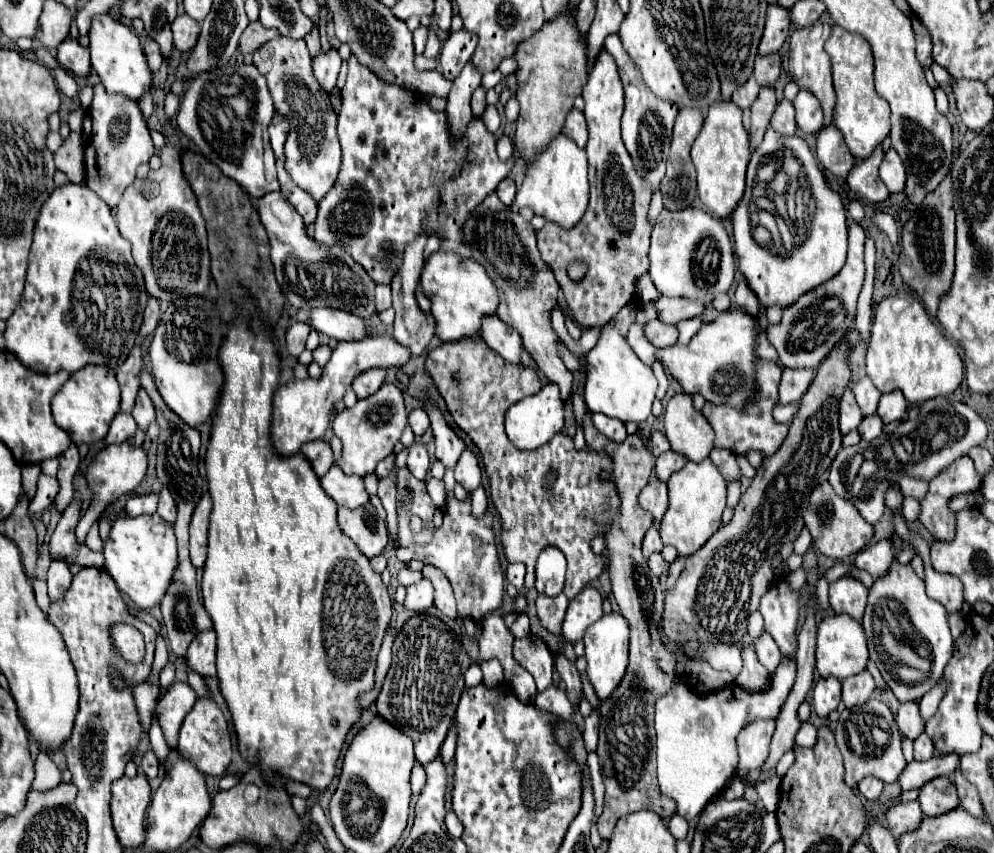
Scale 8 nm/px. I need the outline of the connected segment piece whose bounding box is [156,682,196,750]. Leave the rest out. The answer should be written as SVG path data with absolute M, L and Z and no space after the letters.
M186 682L172 684L166 694L156 704L156 720L162 728L164 740L170 750L176 750L178 744L178 730L186 716L186 712L194 706L196 692L188 688Z

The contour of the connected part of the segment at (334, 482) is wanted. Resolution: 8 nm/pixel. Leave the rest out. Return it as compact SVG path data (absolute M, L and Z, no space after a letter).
M336 464L324 478L320 478L320 484L324 492L344 508L360 508L370 500L364 490L364 480L360 476L346 476Z

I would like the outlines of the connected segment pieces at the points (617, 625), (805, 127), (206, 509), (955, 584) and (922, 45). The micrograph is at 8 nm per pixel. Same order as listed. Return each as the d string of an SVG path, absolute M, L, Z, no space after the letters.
M616 612L602 616L602 620L592 624L584 634L584 648L586 648L584 656L588 660L586 674L600 700L608 700L608 696L612 696L614 688L618 688L620 680L624 678L626 664L628 664L628 636L630 636L628 622L624 620L622 614Z
M800 90L794 100L794 108L796 108L796 126L802 132L816 134L822 128L822 108L814 94Z
M204 494L194 510L192 524L190 524L190 558L196 568L202 568L206 562L210 512L212 512L212 500L210 500L210 494Z
M924 556L924 566L926 566L926 592L928 592L928 596L938 600L946 608L946 612L958 612L964 604L960 580L952 574L938 574L936 570L932 570L928 556Z
M910 12L910 18L912 18L914 34L916 34L916 56L924 68L930 68L934 60L932 60L932 42L930 42L928 30L924 30L924 24L920 24L912 12Z

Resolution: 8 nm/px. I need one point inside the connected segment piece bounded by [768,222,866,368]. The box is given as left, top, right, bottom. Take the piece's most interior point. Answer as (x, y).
(817, 322)

